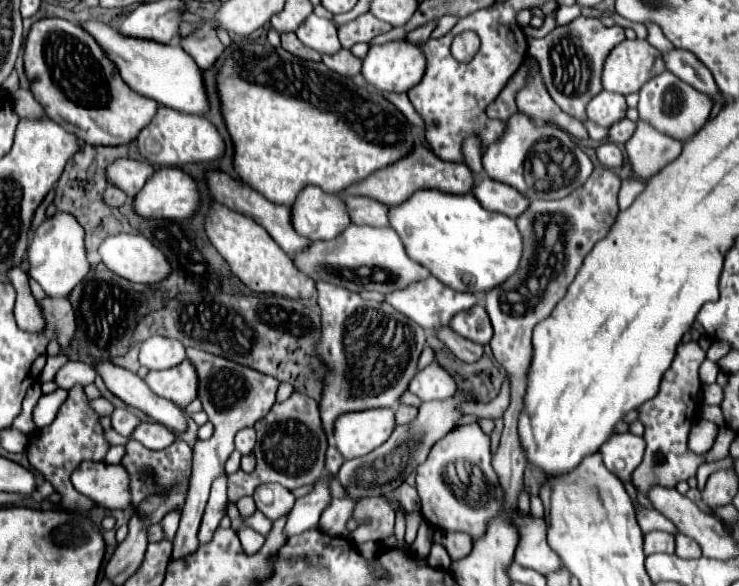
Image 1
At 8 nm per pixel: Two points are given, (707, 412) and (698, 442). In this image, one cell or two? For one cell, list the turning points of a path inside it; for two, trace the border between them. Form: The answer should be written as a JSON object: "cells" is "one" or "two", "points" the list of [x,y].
{"cells":"two","points":[[700,417],[707,419],[708,421],[712,421],[712,423],[718,425],[720,429]]}

